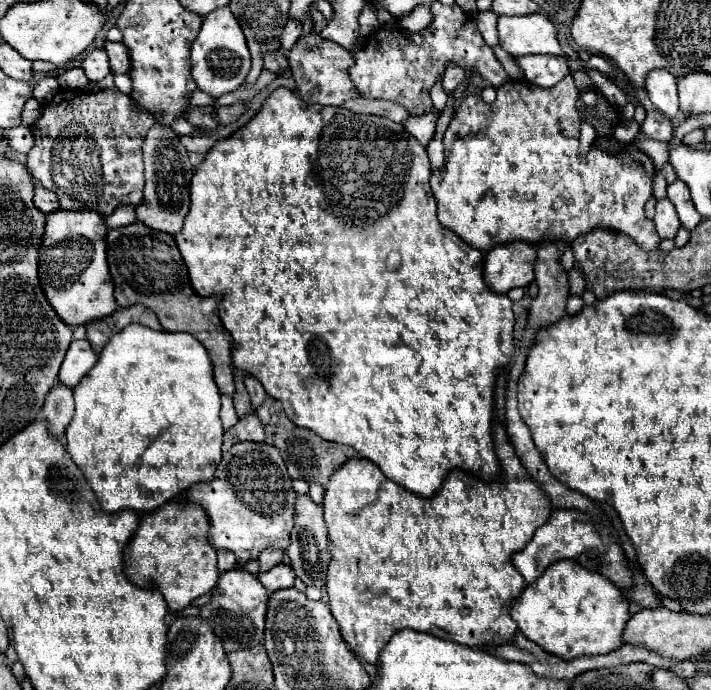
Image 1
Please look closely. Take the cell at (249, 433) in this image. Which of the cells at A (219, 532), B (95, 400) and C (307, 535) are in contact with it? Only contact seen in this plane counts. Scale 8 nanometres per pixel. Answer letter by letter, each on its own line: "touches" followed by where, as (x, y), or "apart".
A: touches (243, 441)
B: touches (222, 442)
C: apart

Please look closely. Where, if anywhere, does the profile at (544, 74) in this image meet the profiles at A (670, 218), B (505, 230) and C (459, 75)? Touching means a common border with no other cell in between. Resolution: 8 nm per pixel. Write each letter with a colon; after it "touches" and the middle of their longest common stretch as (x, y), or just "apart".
A: apart
B: touches (546, 87)
C: apart

